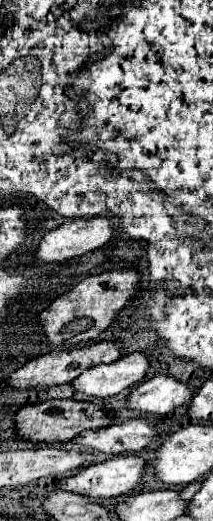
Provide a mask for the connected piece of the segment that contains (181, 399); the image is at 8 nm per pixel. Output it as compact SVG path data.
M156 375L140 383L128 397L130 409L154 415L168 415L180 405L188 405L194 399L194 389L190 383L176 381L172 375Z

